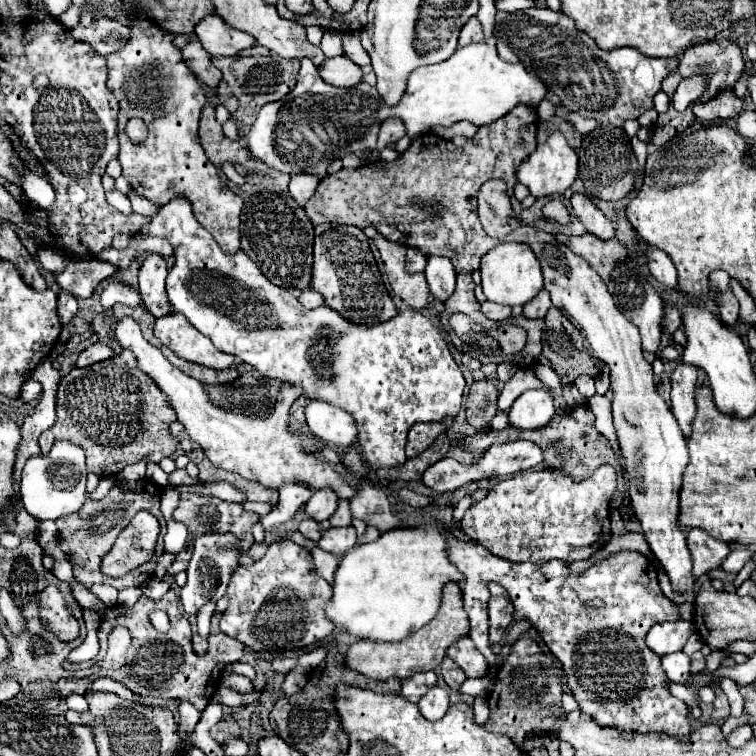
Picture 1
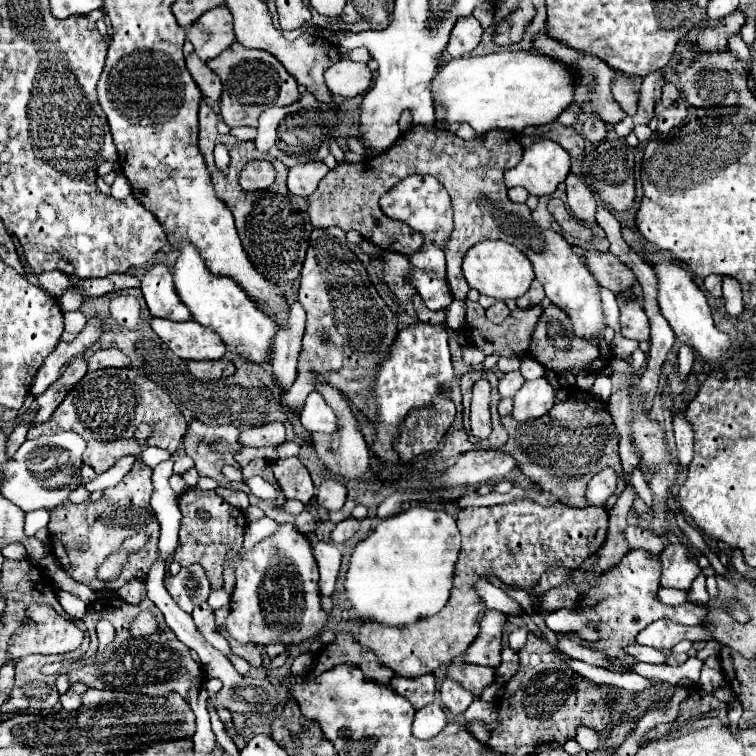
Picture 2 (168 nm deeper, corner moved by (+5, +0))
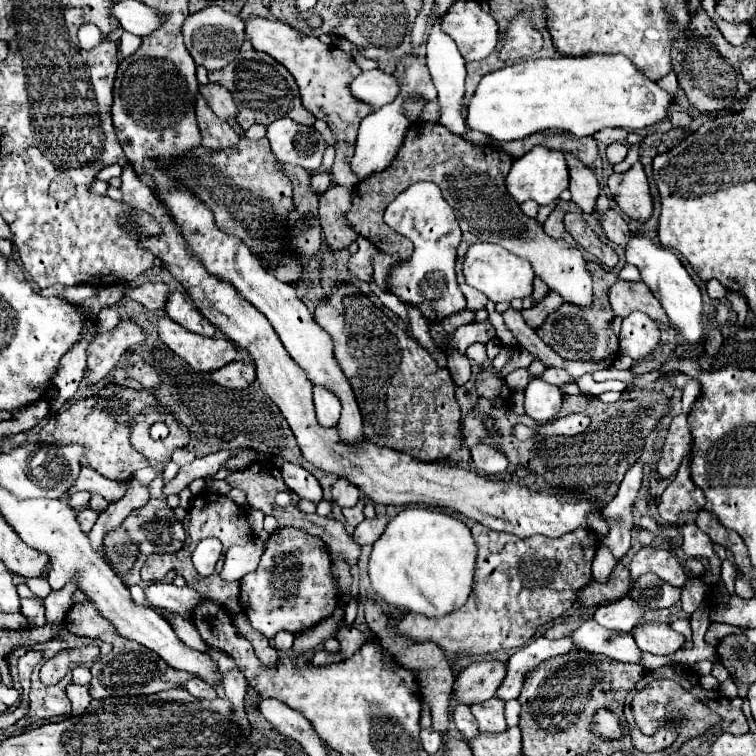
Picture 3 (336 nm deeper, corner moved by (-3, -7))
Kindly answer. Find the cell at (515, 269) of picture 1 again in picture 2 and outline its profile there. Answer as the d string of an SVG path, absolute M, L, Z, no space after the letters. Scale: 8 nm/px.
M484 240L480 244L474 244L474 248L470 248L464 256L462 272L470 288L476 288L480 294L492 296L496 300L520 298L534 280L534 270L530 260L516 246L502 240Z

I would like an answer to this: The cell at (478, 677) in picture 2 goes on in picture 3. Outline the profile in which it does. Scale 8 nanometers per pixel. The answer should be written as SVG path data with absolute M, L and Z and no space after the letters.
M488 699L488 703L478 703L470 707L472 715L480 723L480 731L490 731L490 733L500 733L506 729L506 719L504 719L504 701L502 699Z

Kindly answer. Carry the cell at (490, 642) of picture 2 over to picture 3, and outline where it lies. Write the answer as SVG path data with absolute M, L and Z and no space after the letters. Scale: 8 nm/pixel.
M484 659L468 665L454 683L454 695L460 703L482 703L496 695L496 689L504 681L506 663L500 659Z

